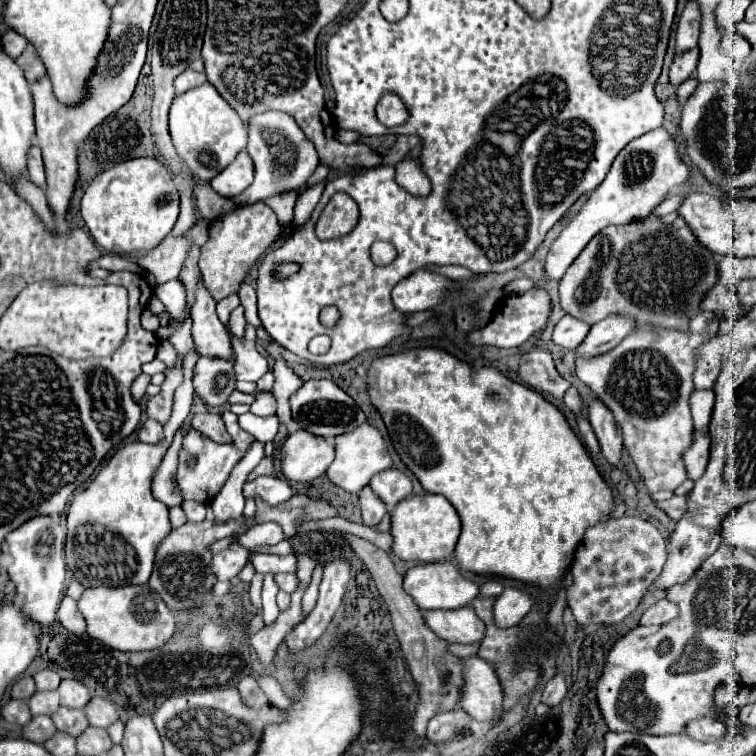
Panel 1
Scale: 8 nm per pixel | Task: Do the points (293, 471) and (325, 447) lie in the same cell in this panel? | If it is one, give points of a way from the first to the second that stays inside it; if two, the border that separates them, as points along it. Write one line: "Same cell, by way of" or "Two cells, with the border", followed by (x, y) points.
Same cell, by way of (308, 454)

